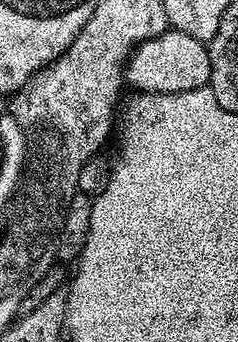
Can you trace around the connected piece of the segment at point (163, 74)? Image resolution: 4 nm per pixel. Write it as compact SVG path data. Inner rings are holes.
M170 28L166 33L156 36L147 42L141 42L134 49L130 61L126 63L125 81L135 87L135 91L143 94L171 94L172 92L188 92L201 86L207 85L210 81L210 51L207 43L196 40L187 34L181 34L179 30Z

